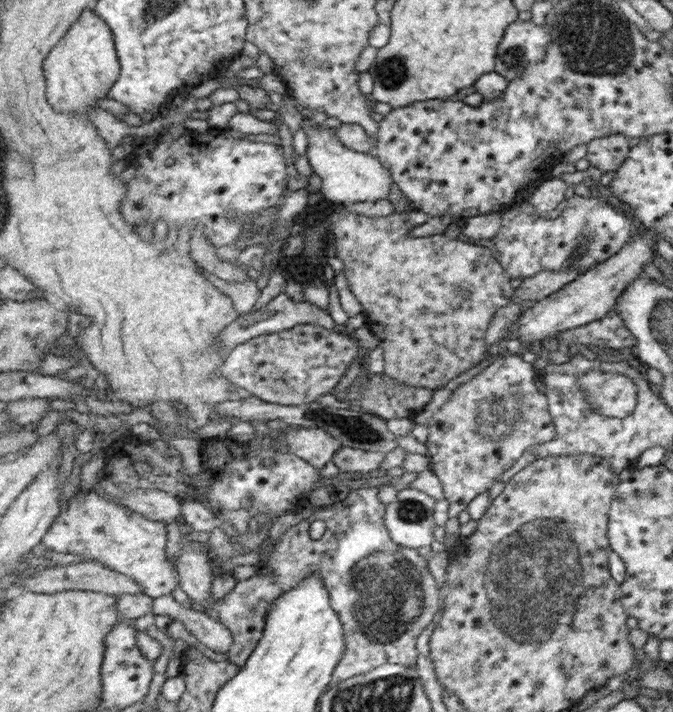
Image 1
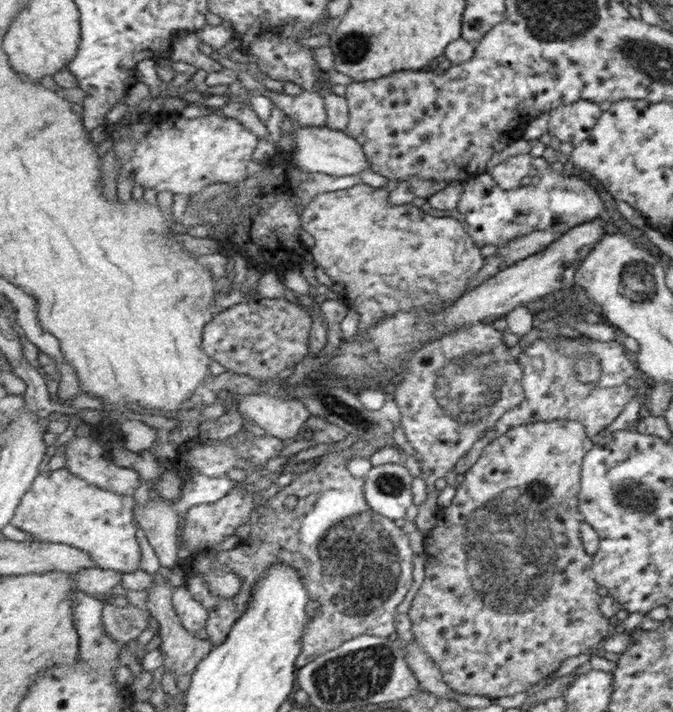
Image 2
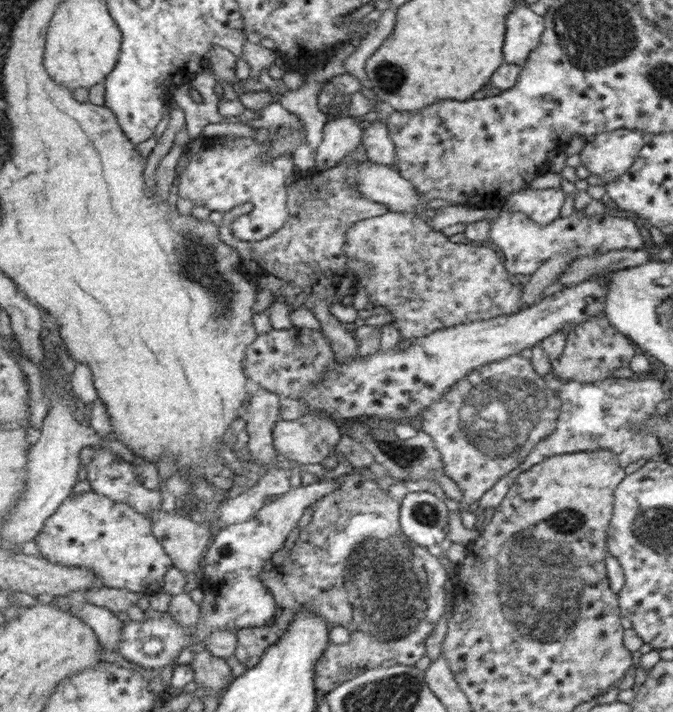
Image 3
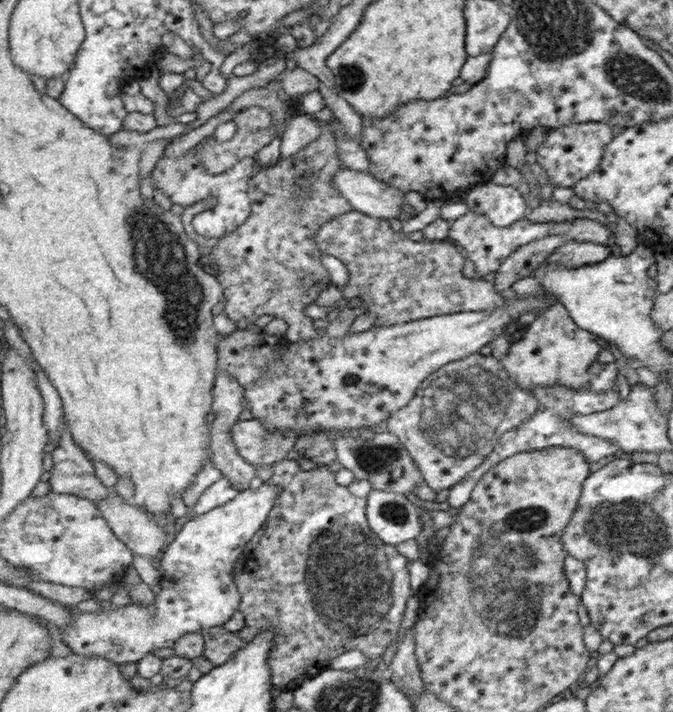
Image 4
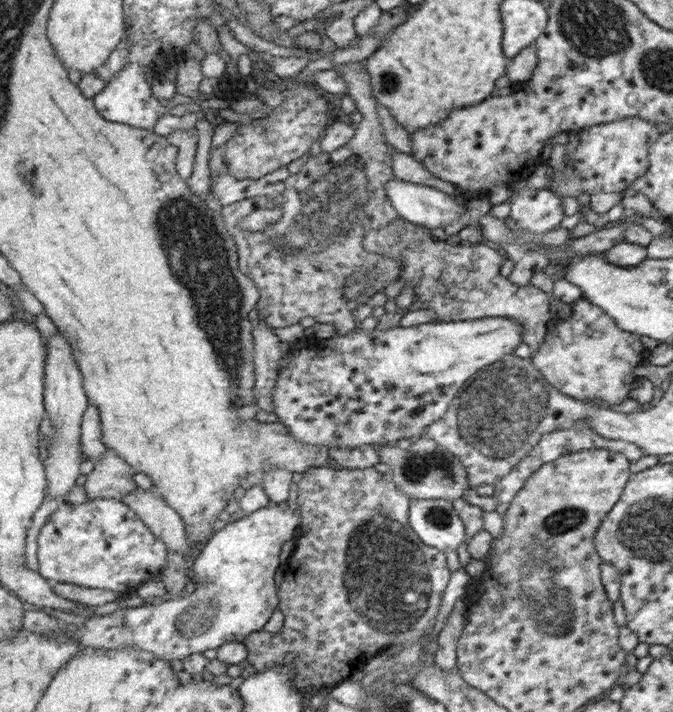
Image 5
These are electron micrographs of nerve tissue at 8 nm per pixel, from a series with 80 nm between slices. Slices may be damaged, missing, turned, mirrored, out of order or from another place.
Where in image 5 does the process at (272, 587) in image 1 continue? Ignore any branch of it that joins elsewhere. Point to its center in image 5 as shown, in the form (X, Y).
(361, 579)

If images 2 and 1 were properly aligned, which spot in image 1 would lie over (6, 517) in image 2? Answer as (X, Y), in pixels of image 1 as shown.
(34, 537)

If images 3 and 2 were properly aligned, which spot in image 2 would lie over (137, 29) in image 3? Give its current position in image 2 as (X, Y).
(98, 7)

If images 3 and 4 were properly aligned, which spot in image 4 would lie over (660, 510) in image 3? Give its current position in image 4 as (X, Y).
(622, 507)

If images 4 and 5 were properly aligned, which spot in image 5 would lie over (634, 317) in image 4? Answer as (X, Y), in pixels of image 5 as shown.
(672, 320)

